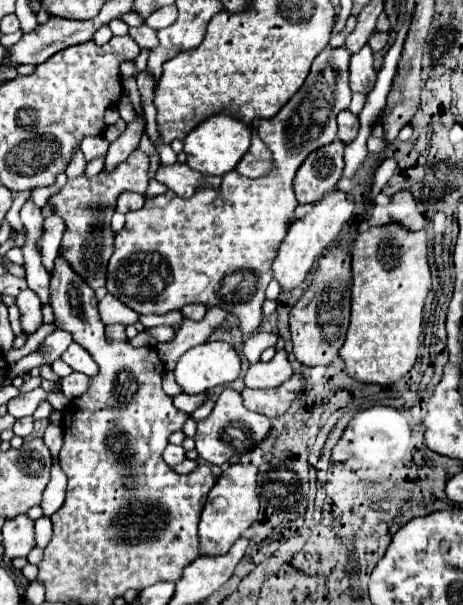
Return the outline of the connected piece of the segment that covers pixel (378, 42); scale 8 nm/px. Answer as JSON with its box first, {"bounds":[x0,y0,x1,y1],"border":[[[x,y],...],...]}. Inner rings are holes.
{"bounds":[368,30,388,52],"border":[[[374,30],[374,32],[370,34],[368,46],[370,46],[374,52],[382,50],[386,44],[388,44],[388,34],[386,34],[386,32],[378,32],[378,30]]]}

